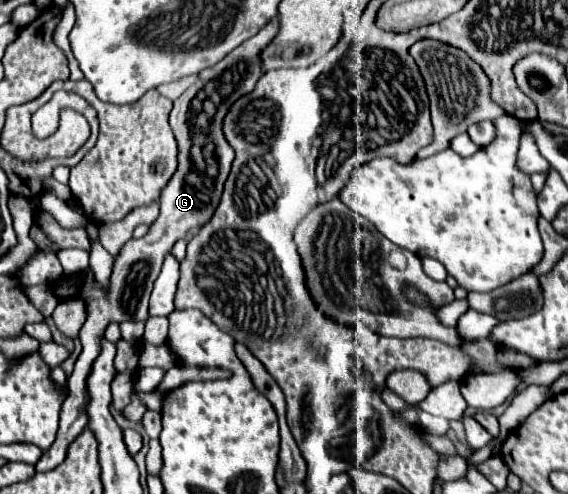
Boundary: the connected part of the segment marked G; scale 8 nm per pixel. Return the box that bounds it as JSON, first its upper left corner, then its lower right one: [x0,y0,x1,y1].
[36,17,278,471]

